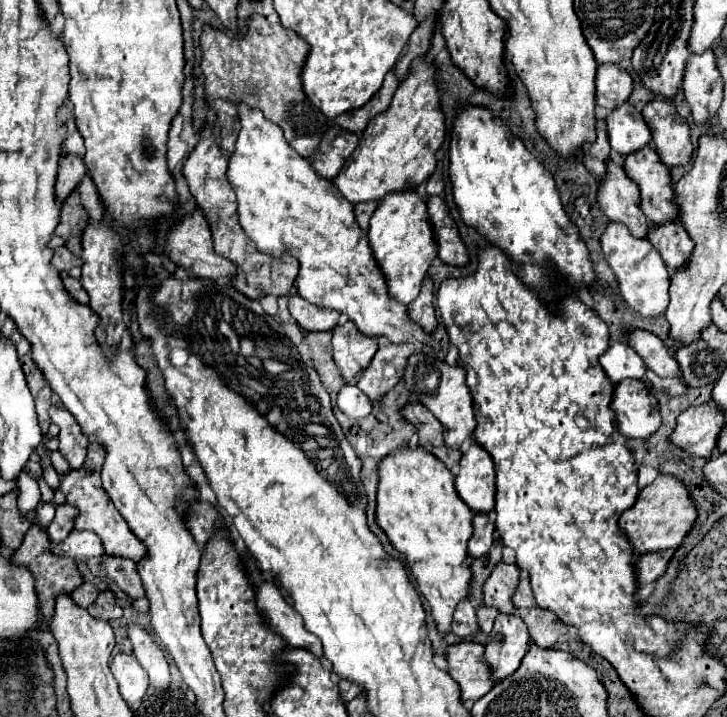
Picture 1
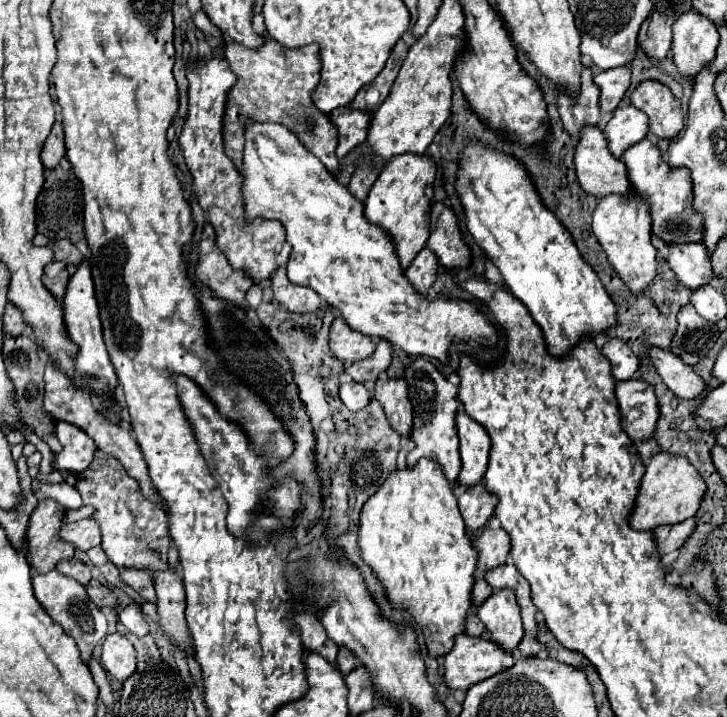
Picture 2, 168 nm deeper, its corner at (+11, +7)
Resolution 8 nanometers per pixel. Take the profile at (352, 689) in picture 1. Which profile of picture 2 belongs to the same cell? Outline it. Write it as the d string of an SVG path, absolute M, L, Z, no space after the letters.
M340 647L340 653L338 653L338 659L336 659L336 665L338 665L338 669L340 669L342 675L348 675L348 673L358 665L358 659L356 659L356 655L354 655L350 649Z

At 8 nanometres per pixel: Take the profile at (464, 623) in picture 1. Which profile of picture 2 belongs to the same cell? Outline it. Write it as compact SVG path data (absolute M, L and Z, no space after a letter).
M476 611L470 613L468 623L466 623L466 633L468 633L468 635L482 635L484 631L486 631L486 627L484 627L484 623L480 623L480 619L476 617Z

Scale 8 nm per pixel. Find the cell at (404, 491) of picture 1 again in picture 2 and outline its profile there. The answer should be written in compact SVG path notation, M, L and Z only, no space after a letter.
M420 459L414 469L394 471L388 477L388 483L384 483L384 487L380 487L380 491L362 507L358 545L362 549L364 563L370 565L370 569L382 583L392 607L406 609L414 617L416 625L422 629L428 653L432 657L442 657L452 651L454 637L466 633L466 617L468 611L474 607L472 587L478 551L474 549L472 539L466 533L456 495L448 479L444 479L440 465L436 465L432 459Z

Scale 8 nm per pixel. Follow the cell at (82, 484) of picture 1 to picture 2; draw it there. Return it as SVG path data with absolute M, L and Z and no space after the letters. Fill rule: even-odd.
M98 449L92 467L76 477L76 489L80 491L84 505L92 505L96 509L92 519L102 529L102 549L116 567L134 567L146 571L168 569L166 555L170 539L166 533L166 513L154 501L142 495L138 481L126 475L122 463ZM116 469L120 469L120 481L116 479Z

